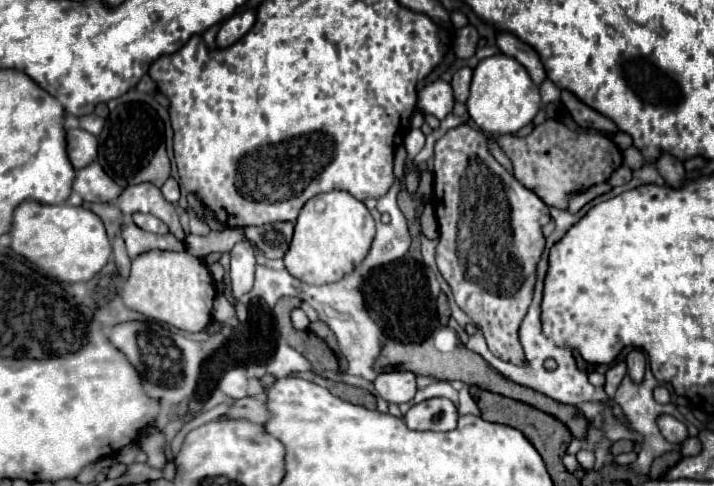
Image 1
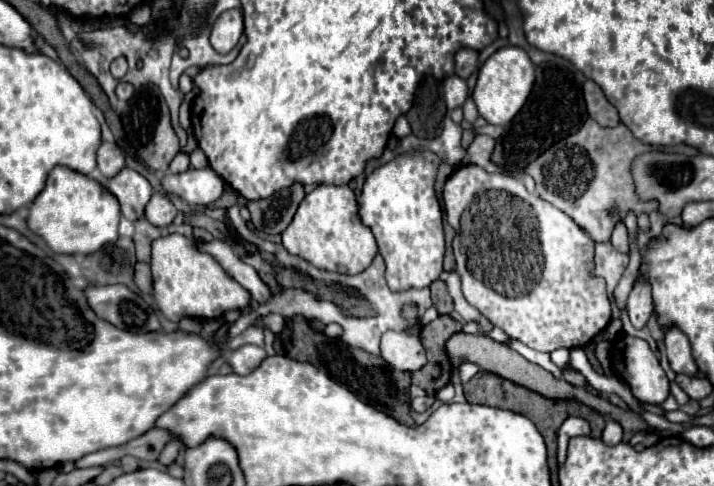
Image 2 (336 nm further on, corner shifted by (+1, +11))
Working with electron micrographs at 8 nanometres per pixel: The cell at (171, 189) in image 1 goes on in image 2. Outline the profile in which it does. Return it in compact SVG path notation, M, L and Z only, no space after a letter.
M179 152L179 154L173 158L169 170L171 170L171 172L185 172L185 170L189 170L189 154Z

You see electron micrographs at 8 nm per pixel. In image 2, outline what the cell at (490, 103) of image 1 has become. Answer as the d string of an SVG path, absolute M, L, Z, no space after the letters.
M505 46L505 48L499 48L495 54L491 54L481 66L471 98L475 100L479 114L489 124L503 126L503 124L509 124L515 118L515 114L523 108L533 88L533 82L535 82L535 70L527 52L519 46Z

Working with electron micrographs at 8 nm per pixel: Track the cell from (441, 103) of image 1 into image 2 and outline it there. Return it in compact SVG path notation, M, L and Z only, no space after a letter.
M449 76L445 78L445 84L443 84L443 90L445 90L445 102L447 102L447 110L453 110L457 106L463 106L467 96L469 96L469 86L463 78L459 76Z

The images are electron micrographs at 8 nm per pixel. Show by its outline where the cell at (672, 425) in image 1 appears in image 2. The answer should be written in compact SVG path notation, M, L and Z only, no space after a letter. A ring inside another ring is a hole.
M621 336L613 342L613 368L623 374L633 396L645 404L661 404L669 396L669 380L649 348L641 338ZM621 354L623 354L623 372L621 372Z

